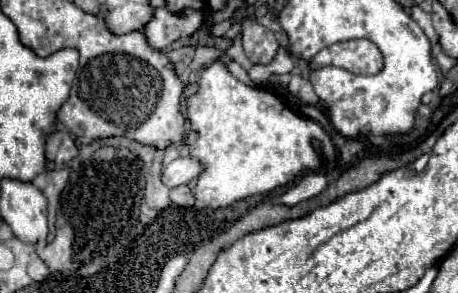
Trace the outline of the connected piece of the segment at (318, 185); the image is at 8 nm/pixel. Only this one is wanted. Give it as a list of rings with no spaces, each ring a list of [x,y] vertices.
[[[309,173],[303,177],[301,183],[291,187],[285,195],[279,197],[279,205],[297,205],[301,201],[307,201],[309,197],[319,195],[327,187],[329,175],[325,173]]]

